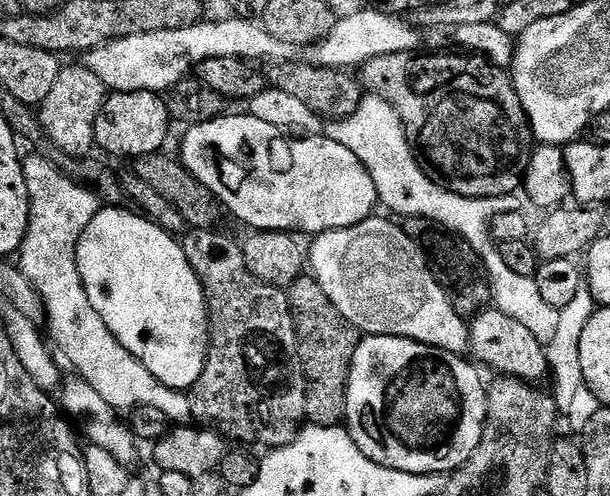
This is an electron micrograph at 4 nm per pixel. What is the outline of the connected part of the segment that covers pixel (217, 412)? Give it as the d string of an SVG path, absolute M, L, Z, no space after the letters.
M194 227L186 230L180 240L183 253L205 291L205 305L209 308L209 353L199 381L188 392L191 413L198 424L220 433L226 440L262 443L265 449L282 447L295 441L306 422L305 389L299 370L297 331L289 314L289 297L282 288L251 277L251 269L243 261L241 243L219 232Z

